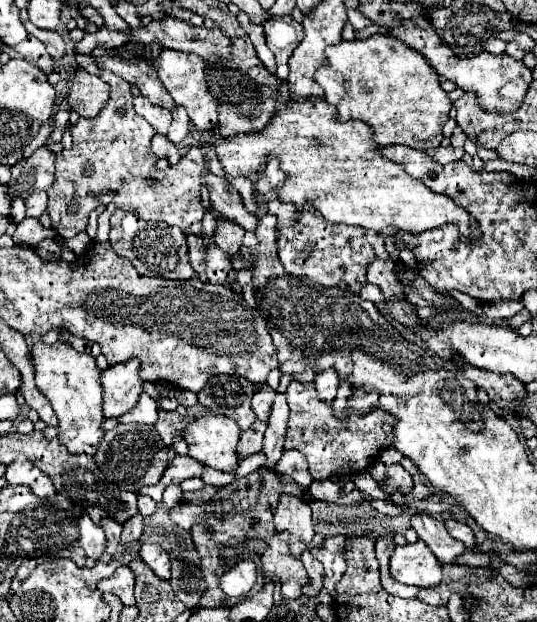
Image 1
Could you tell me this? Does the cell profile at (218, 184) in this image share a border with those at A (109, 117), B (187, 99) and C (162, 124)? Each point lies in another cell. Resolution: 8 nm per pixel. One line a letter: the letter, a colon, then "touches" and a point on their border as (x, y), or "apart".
A: touches (203, 177)
B: apart
C: apart

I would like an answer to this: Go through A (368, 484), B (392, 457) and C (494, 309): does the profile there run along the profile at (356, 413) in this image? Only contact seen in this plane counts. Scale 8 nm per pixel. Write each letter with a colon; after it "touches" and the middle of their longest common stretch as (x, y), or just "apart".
A: touches (360, 472)
B: touches (383, 450)
C: apart

